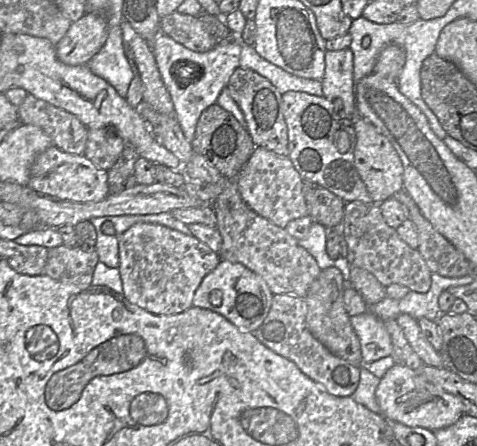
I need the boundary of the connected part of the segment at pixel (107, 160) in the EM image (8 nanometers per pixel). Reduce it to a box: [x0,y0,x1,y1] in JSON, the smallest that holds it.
[83,129,125,171]

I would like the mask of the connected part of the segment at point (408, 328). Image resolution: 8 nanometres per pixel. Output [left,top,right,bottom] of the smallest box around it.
[396,313,444,367]

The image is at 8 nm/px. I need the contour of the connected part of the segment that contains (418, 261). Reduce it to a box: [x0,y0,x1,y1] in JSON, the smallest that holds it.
[341,202,432,293]

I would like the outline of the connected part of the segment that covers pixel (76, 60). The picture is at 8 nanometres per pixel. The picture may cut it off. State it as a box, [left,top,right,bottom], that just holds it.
[55,12,108,65]

